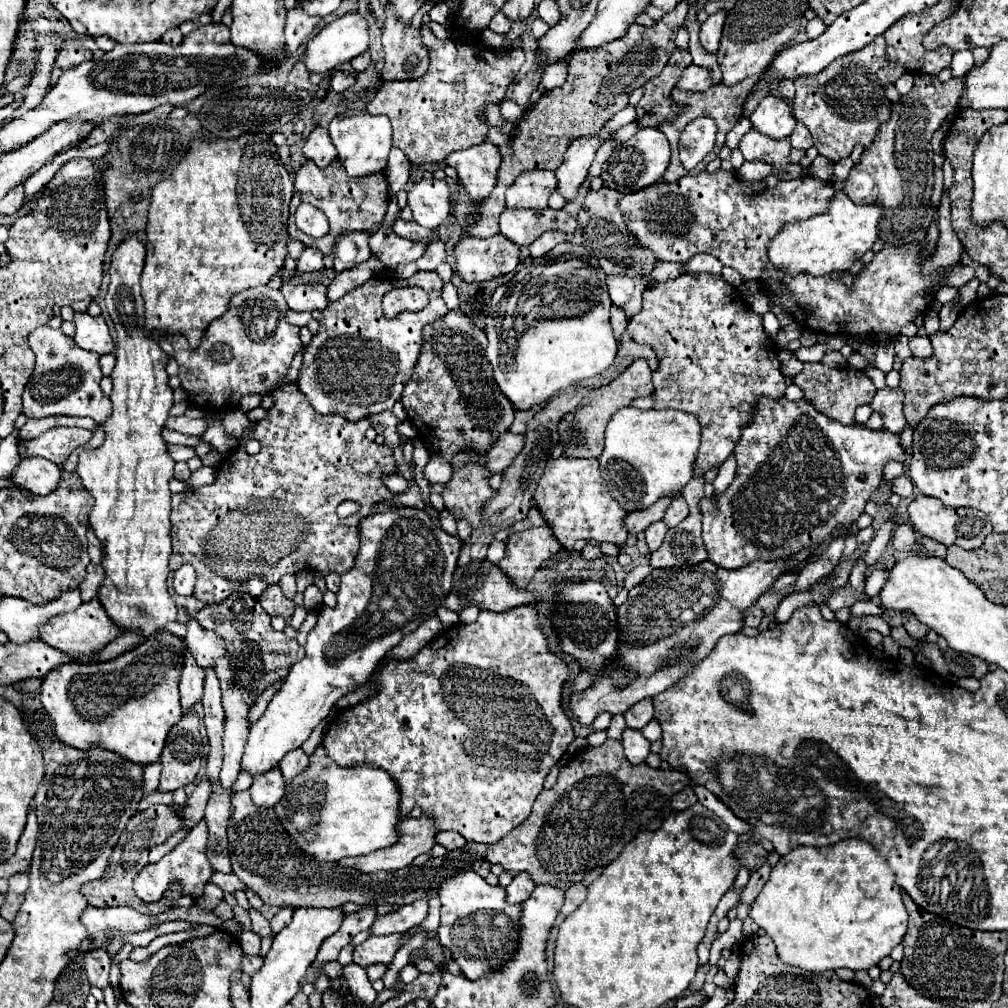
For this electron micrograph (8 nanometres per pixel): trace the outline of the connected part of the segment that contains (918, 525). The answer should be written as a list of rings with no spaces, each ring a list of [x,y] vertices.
[[[917,496],[909,504],[909,520],[915,530],[919,530],[923,536],[929,536],[945,546],[959,546],[963,550],[975,550],[983,544],[983,540],[991,534],[991,524],[987,516],[981,510],[975,508],[947,508],[937,498],[929,496]]]

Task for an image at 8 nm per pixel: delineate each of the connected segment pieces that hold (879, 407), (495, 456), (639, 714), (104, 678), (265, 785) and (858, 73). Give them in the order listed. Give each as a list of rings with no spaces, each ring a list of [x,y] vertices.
[[[901,388],[877,390],[871,408],[883,416],[885,430],[889,430],[893,434],[903,432],[905,416],[903,416],[903,392],[901,392]]]
[[[505,432],[501,434],[495,444],[485,452],[485,462],[483,466],[495,474],[495,472],[503,472],[505,466],[509,466],[509,462],[513,462],[513,458],[517,456],[517,452],[521,452],[525,444],[525,438],[519,436],[519,434],[513,434],[513,432]]]
[[[651,698],[637,702],[633,708],[629,708],[629,712],[625,712],[625,724],[631,730],[641,730],[651,718],[653,718]]]
[[[163,630],[147,638],[135,650],[129,650],[113,660],[99,662],[99,664],[69,662],[69,664],[59,664],[57,668],[53,668],[43,678],[39,700],[55,722],[57,738],[79,750],[89,750],[91,746],[107,748],[143,766],[159,760],[167,732],[183,716],[181,704],[179,704],[179,674],[185,660],[185,650],[187,650],[185,640]]]
[[[273,768],[265,776],[255,776],[249,792],[257,806],[263,806],[263,808],[275,806],[285,792],[285,780],[281,776],[281,770]]]
[[[877,36],[865,48],[849,52],[841,56],[841,60],[833,60],[833,64],[817,76],[803,76],[793,82],[797,90],[793,100],[795,118],[809,128],[815,148],[831,162],[849,156],[859,142],[867,148],[873,142],[877,128],[891,116],[891,102],[885,98],[885,88],[889,82],[901,78],[907,68],[889,62],[885,46],[885,38]]]

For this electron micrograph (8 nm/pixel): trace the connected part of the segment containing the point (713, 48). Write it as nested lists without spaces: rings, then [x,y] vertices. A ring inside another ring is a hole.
[[[717,12],[713,16],[709,16],[703,24],[701,24],[701,32],[699,32],[699,42],[701,46],[715,54],[719,48],[719,40],[721,40],[721,28],[725,22],[725,12]]]

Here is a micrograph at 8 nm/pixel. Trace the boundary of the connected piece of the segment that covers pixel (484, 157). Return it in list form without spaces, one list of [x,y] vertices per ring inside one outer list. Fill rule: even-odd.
[[[483,142],[481,146],[473,146],[469,148],[469,158],[465,160],[465,156],[461,156],[465,152],[455,152],[453,156],[449,156],[447,164],[453,166],[459,176],[469,176],[467,180],[467,196],[469,200],[475,204],[475,208],[489,198],[491,190],[497,184],[497,170],[501,166],[503,156],[499,154],[497,146],[491,142]],[[485,180],[485,190],[479,188],[483,186]]]

